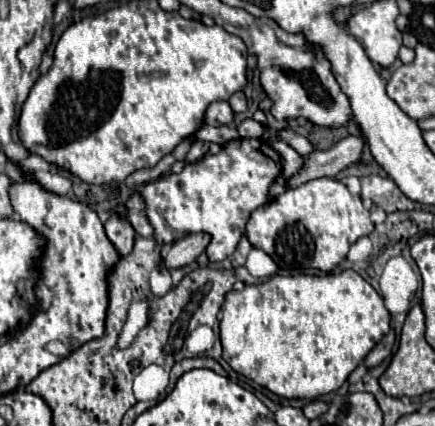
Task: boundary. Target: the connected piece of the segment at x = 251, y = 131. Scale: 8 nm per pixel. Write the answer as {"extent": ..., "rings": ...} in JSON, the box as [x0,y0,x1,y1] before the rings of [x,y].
{"extent":[237,118,263,139],"rings":[[[252,118],[245,119],[237,127],[239,136],[241,138],[256,138],[260,139],[263,135],[263,128],[261,124],[254,121]]]}

